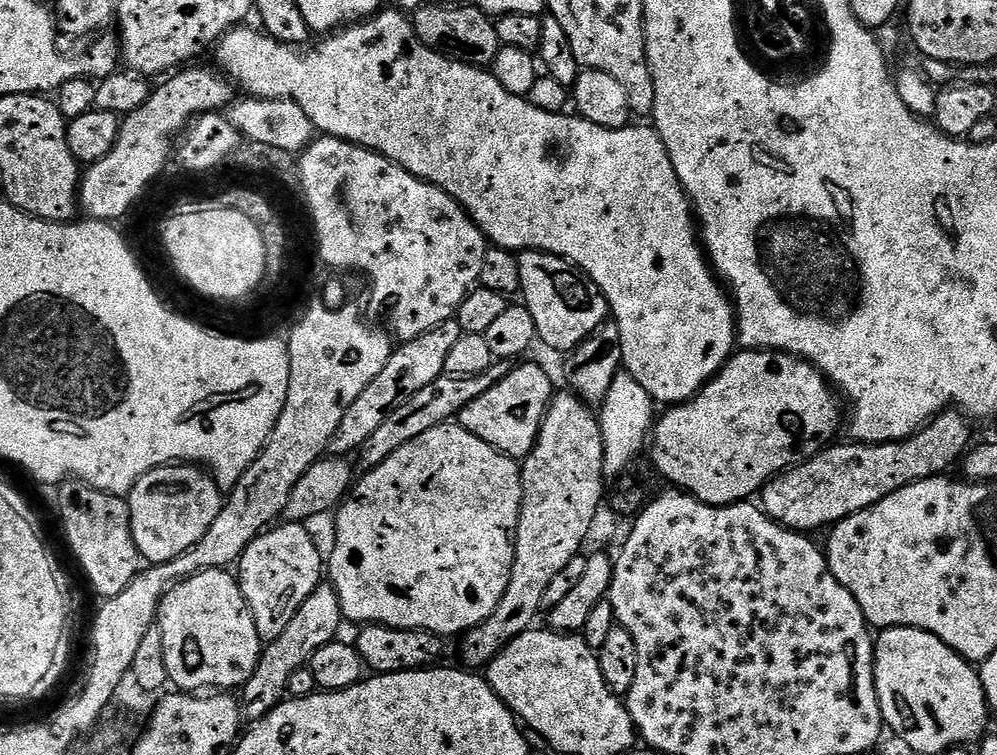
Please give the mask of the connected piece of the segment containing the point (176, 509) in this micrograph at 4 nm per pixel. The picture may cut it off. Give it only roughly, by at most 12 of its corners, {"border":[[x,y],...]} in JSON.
{"border":[[149,470],[126,499],[154,565],[202,542],[226,496],[211,472]]}

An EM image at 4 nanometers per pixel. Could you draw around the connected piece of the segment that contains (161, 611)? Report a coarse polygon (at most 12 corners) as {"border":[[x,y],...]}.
{"border":[[222,568],[158,606],[169,681],[239,690],[262,641]]}

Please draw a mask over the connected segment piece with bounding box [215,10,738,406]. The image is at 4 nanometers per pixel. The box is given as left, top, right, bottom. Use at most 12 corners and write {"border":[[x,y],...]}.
{"border":[[377,11],[223,75],[582,269],[685,404],[736,309],[655,127],[538,110]]}

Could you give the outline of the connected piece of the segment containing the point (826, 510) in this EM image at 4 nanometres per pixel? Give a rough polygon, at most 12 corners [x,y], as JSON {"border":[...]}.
{"border":[[959,410],[885,444],[833,443],[760,489],[770,519],[819,528],[959,465]]}

